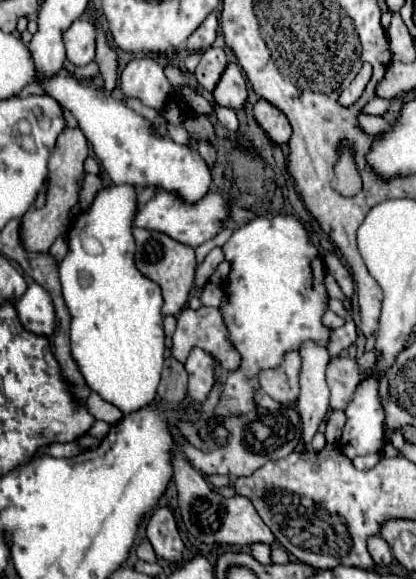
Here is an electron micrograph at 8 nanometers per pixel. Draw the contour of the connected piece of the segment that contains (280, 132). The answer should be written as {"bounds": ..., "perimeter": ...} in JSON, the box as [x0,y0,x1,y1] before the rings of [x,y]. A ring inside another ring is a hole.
{"bounds":[254,100,292,144],"perimeter":[[[258,100],[254,104],[254,120],[258,122],[258,126],[268,134],[268,138],[276,144],[284,144],[290,140],[292,128],[288,124],[288,118],[274,108],[270,102],[266,100]]]}

